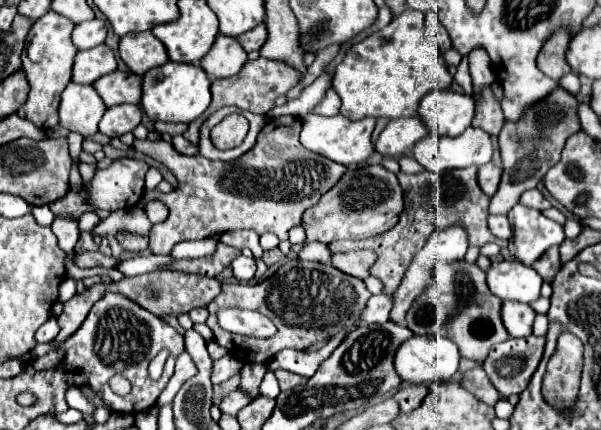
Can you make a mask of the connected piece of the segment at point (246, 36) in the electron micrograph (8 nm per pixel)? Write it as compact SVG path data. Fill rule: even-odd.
M258 24L256 28L240 34L240 36L238 36L238 42L242 44L242 48L244 48L246 52L252 52L252 50L260 50L260 48L262 48L262 44L266 42L266 36L268 36L266 26L264 26L264 24Z

